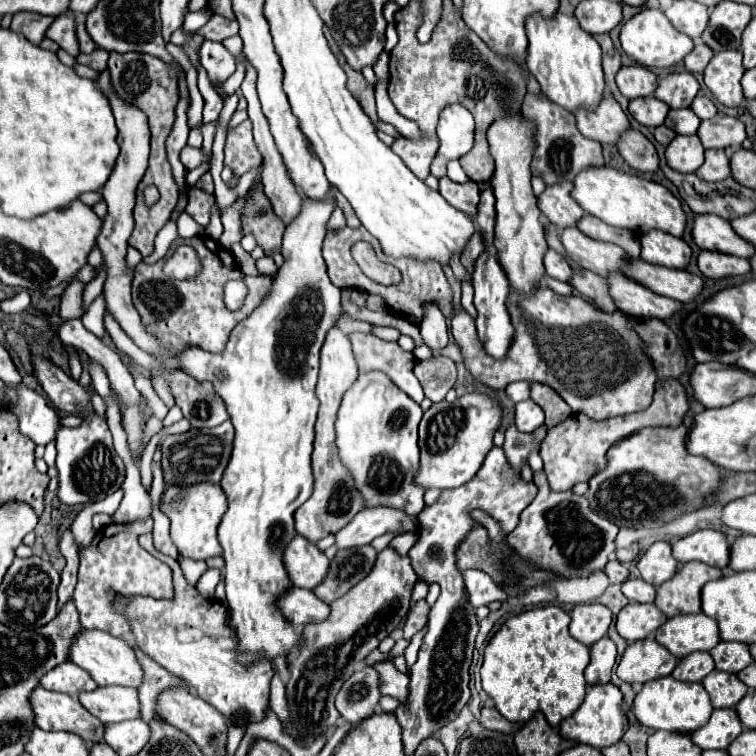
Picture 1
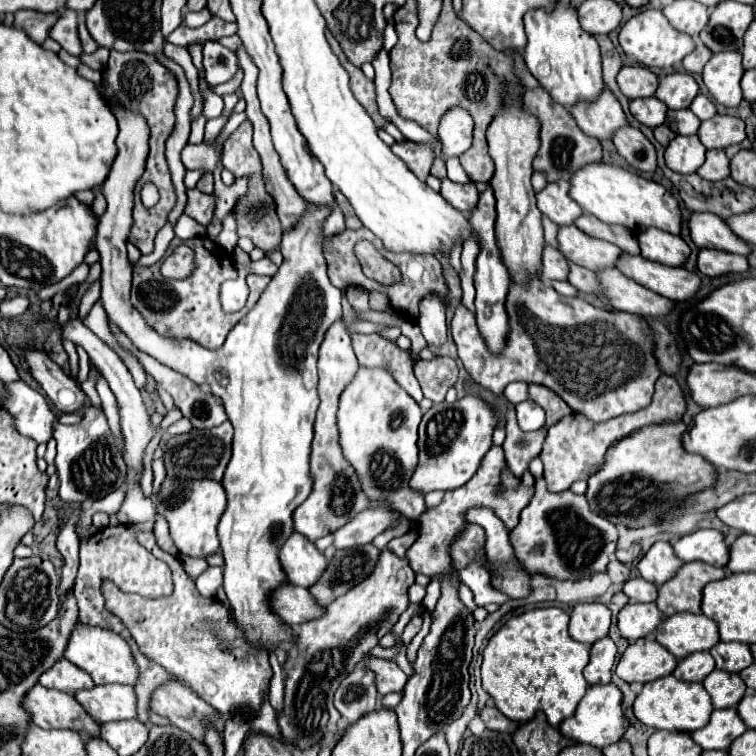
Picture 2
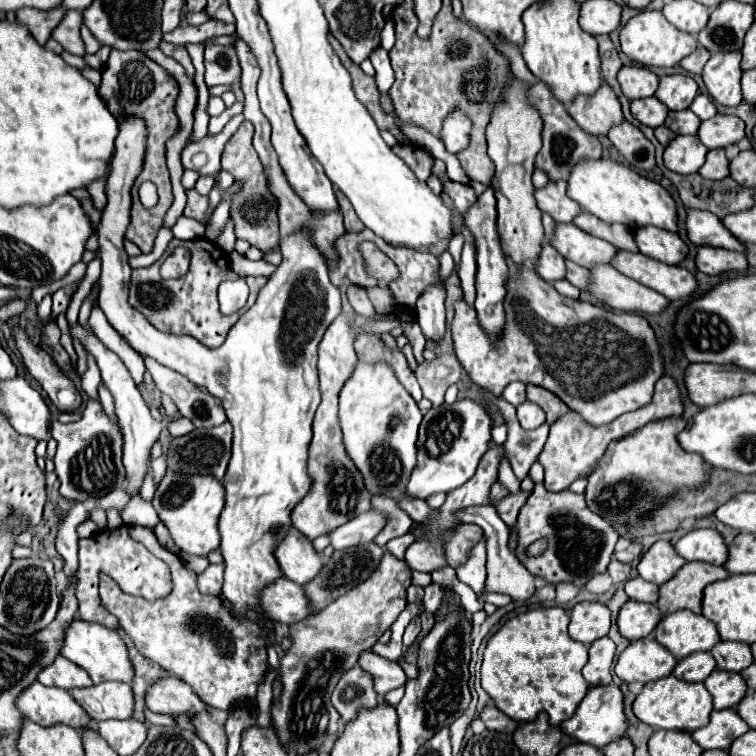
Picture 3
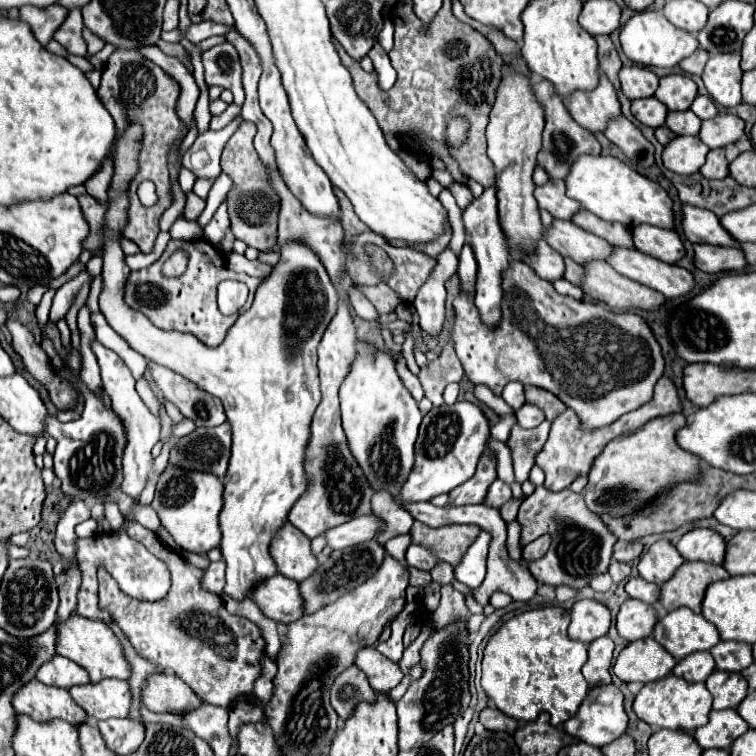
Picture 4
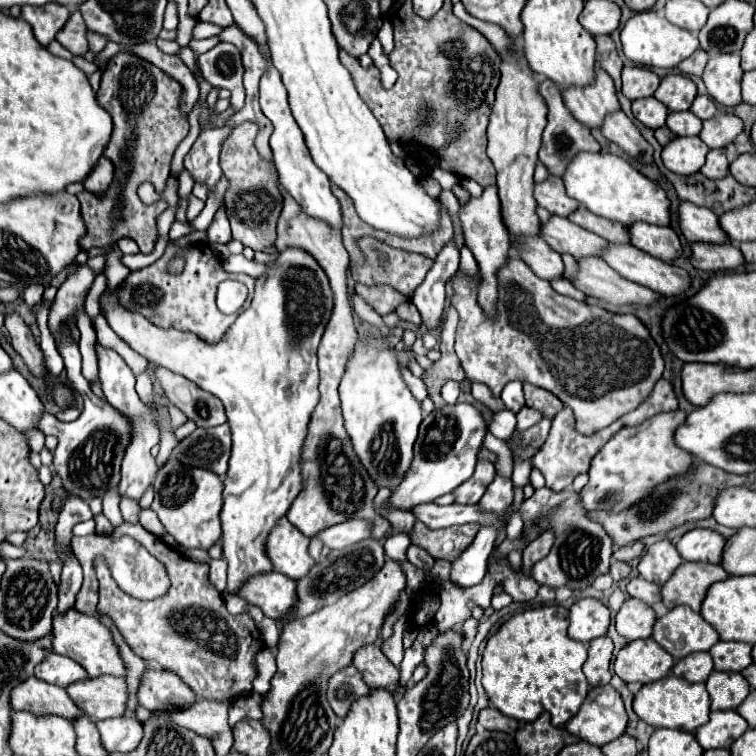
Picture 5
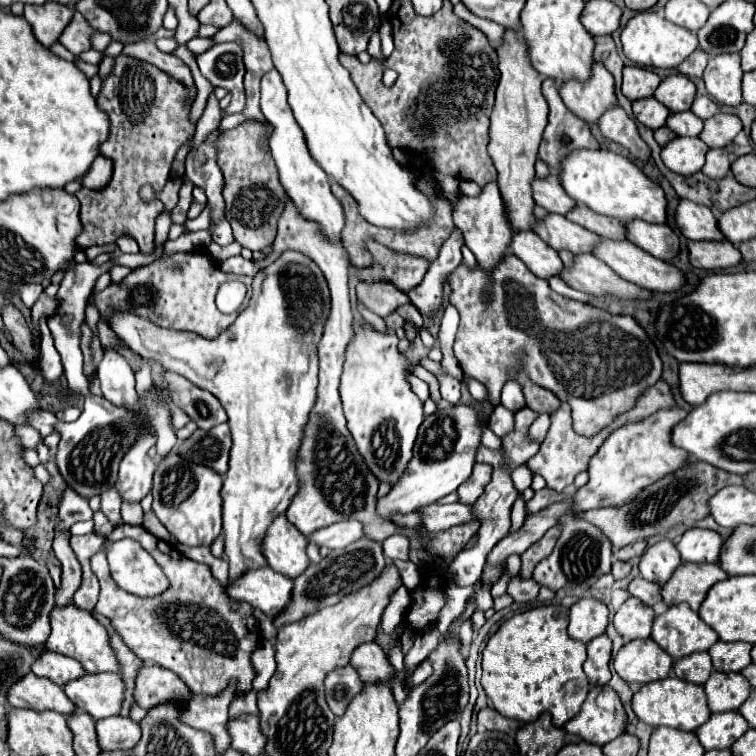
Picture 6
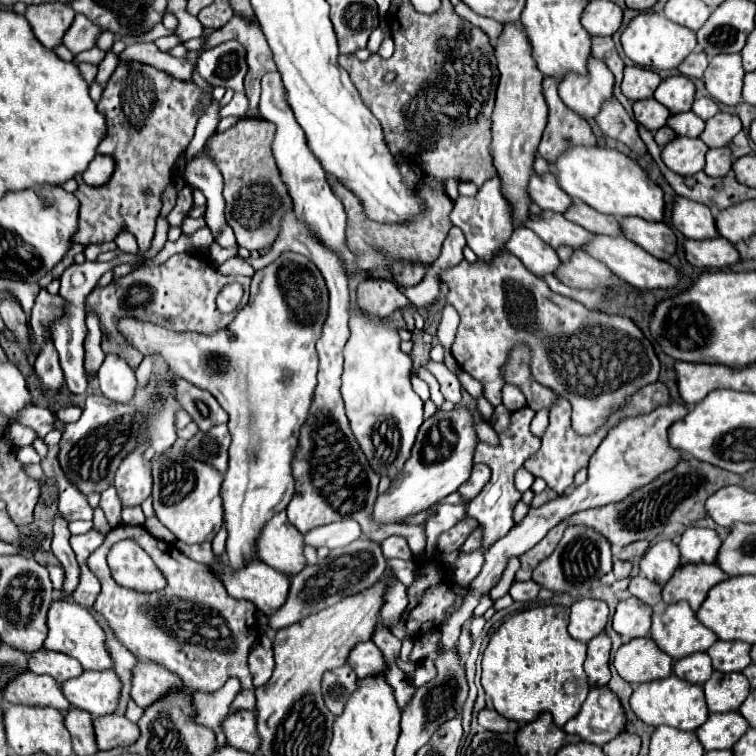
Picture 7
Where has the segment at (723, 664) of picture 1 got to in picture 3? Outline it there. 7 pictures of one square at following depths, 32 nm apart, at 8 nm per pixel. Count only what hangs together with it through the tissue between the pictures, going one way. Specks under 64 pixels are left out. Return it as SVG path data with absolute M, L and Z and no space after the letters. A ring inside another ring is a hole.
M718 642L710 652L716 660L716 668L726 672L742 672L754 662L750 646L744 642Z

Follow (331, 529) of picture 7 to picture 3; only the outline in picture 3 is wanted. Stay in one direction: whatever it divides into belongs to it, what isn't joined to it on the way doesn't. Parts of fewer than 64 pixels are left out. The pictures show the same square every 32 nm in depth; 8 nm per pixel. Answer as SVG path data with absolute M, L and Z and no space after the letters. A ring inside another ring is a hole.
M368 510L368 512L364 512L356 518L352 518L350 522L342 524L340 528L328 532L330 546L334 550L344 550L344 548L350 548L350 546L370 542L384 528L384 524L386 524L384 514L380 514L376 510Z

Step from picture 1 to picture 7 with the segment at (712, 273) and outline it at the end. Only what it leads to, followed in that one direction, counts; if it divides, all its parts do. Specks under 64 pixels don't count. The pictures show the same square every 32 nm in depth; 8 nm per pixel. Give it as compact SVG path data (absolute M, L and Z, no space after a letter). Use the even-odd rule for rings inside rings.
M726 238L708 240L686 240L684 242L686 260L698 268L726 268L738 262L736 248Z

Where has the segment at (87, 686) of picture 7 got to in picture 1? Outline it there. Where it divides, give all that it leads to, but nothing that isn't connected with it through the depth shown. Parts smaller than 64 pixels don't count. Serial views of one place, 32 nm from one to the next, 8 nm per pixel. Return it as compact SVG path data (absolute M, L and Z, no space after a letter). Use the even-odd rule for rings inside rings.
M100 686L92 692L82 692L78 700L104 724L140 718L138 692L134 688Z

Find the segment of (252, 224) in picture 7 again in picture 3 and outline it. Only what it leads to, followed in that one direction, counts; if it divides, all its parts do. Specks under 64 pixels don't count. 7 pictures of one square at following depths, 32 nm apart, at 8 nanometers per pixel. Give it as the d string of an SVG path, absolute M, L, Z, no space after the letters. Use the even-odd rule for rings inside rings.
M242 122L240 130L228 140L224 152L222 152L222 170L230 172L236 182L242 182L242 190L232 194L232 206L230 206L230 218L234 222L236 238L242 238L250 242L254 248L268 252L278 246L278 204L268 188L268 180L264 176L264 166L252 146L254 128L252 122Z

